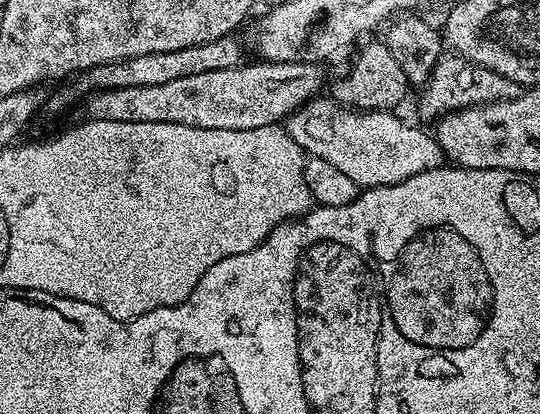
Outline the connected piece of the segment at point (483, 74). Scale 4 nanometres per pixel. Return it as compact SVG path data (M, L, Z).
M447 51L433 67L433 75L422 86L419 97L420 122L434 122L444 113L456 113L459 109L467 109L471 105L481 105L489 101L508 101L517 99L523 94L524 86L513 79L505 79L505 75L497 75L497 71L489 71L480 65L474 65L469 59L459 56L454 51Z

